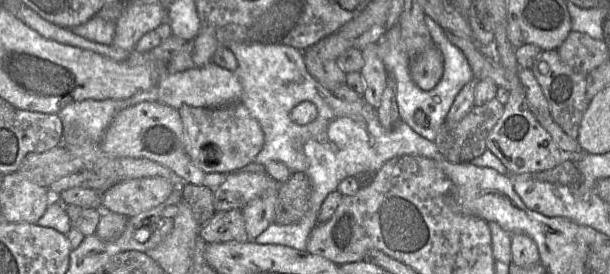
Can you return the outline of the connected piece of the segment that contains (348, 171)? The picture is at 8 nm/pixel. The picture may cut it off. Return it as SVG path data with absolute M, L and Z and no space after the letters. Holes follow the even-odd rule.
M233 43L227 47L236 57L238 67L235 73L242 84L241 102L250 114L259 122L264 133L264 145L252 163L265 165L269 161L284 163L292 172L303 172L311 180L312 192L309 208L305 215L296 223L280 225L272 223L254 241L258 244L276 244L305 250L307 240L318 224L317 217L323 201L340 182L349 176L355 176L363 171L378 172L389 160L405 156L423 156L435 161L446 160L439 152L434 142L418 135L405 122L400 122L393 130L385 129L378 118L377 109L365 100L345 102L333 96L308 71L304 62L303 51L291 46L276 44L243 44ZM301 102L312 102L316 105L318 115L314 121L306 125L298 125L290 118L291 110Z

